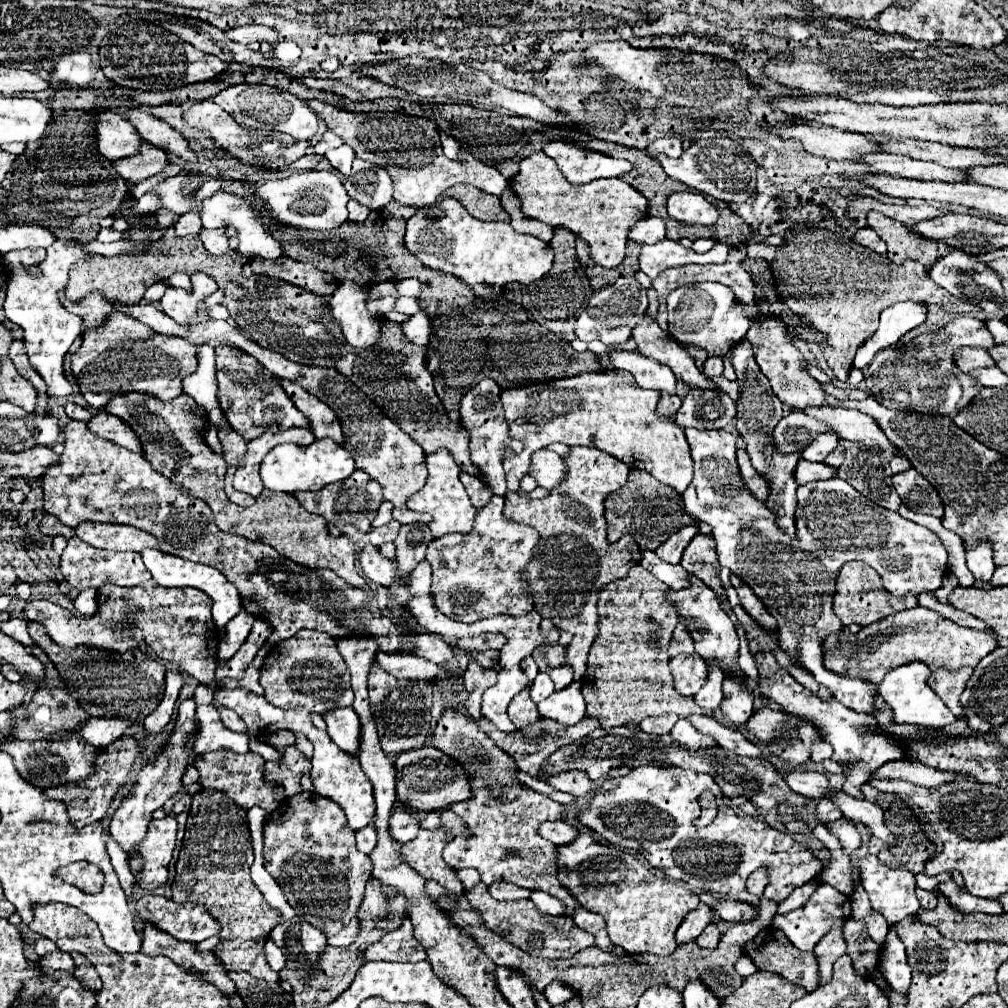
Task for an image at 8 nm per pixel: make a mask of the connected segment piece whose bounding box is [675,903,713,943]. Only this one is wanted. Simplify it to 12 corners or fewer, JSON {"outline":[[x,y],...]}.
{"outline":[[699,903],[679,925],[677,943],[695,941],[713,923],[713,909]]}

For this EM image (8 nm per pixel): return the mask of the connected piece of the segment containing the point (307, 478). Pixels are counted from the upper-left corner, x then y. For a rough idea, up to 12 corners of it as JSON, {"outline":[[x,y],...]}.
{"outline":[[331,439],[277,445],[261,463],[269,491],[319,491],[355,471]]}

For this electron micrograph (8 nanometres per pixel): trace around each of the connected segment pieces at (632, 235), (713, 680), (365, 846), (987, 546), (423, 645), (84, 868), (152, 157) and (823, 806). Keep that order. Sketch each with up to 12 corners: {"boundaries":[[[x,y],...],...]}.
{"boundaries":[[[647,215],[629,239],[651,245],[665,238],[667,219]],[[709,667],[707,683],[693,697],[707,711],[715,711],[723,699],[723,671]],[[373,825],[355,831],[357,847],[365,855],[377,843]],[[979,541],[965,549],[967,567],[979,581],[995,569],[993,545]],[[435,633],[415,637],[415,653],[433,663],[453,659],[453,647]],[[71,863],[59,877],[83,893],[99,893],[103,873],[91,863]],[[143,143],[137,157],[113,163],[129,183],[141,183],[167,169],[169,159]],[[823,797],[815,817],[819,823],[841,819],[833,797]]]}

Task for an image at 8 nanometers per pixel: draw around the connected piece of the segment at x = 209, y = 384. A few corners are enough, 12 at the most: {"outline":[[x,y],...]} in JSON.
{"outline":[[199,345],[197,371],[183,379],[183,393],[221,425],[215,351]]}

